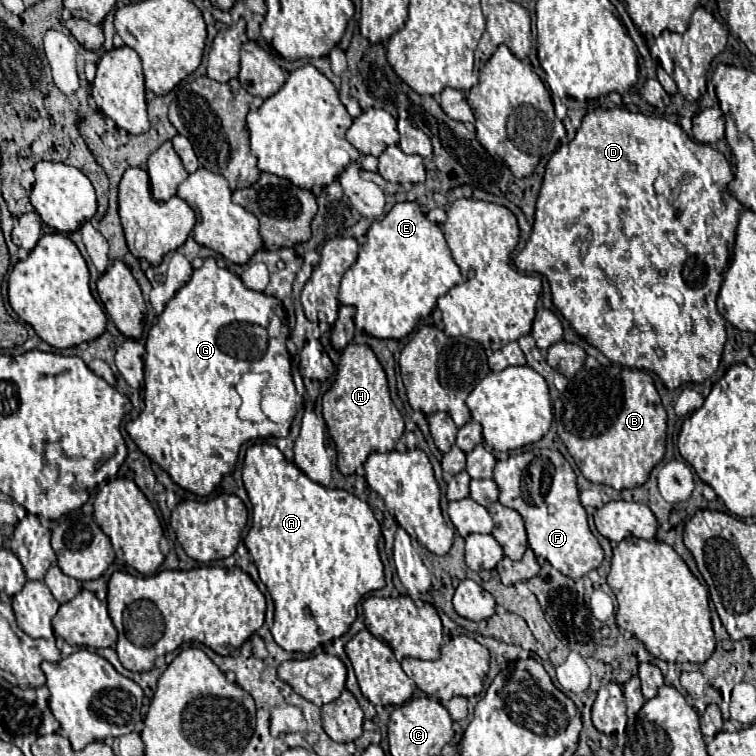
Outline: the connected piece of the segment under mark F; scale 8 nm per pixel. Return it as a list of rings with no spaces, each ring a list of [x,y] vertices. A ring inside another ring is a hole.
[[[539,449],[539,451],[523,451],[517,455],[511,455],[505,461],[497,461],[495,465],[495,475],[493,481],[499,485],[499,501],[509,507],[515,509],[523,521],[525,521],[525,529],[527,529],[527,537],[529,537],[529,547],[535,551],[537,557],[547,559],[559,573],[571,577],[571,579],[579,579],[583,575],[587,575],[591,569],[597,569],[603,561],[603,549],[597,541],[597,537],[591,533],[589,525],[587,525],[587,513],[583,509],[583,505],[579,503],[579,489],[577,489],[577,475],[573,471],[573,467],[569,465],[569,461],[555,449]],[[537,457],[545,457],[547,467],[553,467],[551,473],[551,487],[547,489],[549,493],[545,493],[547,497],[543,499],[531,499],[529,491],[523,489],[523,479],[527,469],[531,467],[533,459]]]

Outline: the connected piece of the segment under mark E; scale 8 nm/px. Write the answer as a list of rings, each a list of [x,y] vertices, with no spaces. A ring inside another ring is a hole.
[[[403,201],[393,205],[393,209],[381,221],[371,223],[367,231],[367,241],[361,245],[357,263],[341,279],[339,301],[341,305],[353,305],[357,309],[355,325],[365,333],[377,339],[403,339],[419,325],[423,317],[433,311],[441,295],[461,283],[463,275],[451,257],[441,227],[425,217],[419,203]]]

